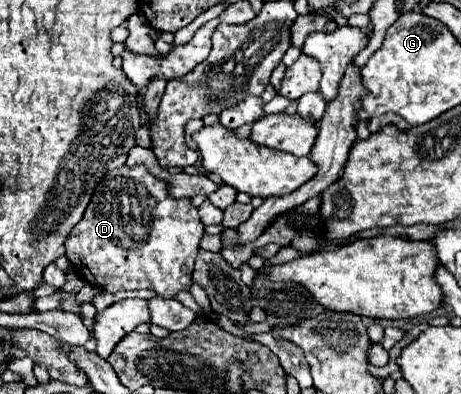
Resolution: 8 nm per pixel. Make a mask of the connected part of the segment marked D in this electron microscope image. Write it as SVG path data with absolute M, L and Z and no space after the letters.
M142 165L134 169L120 167L108 171L104 181L96 187L84 217L66 239L66 257L72 261L84 281L108 293L124 289L152 289L164 299L174 299L176 293L188 291L194 283L192 269L202 235L204 225L200 221L198 209L192 207L190 199L172 199L168 195L168 185L150 175Z

